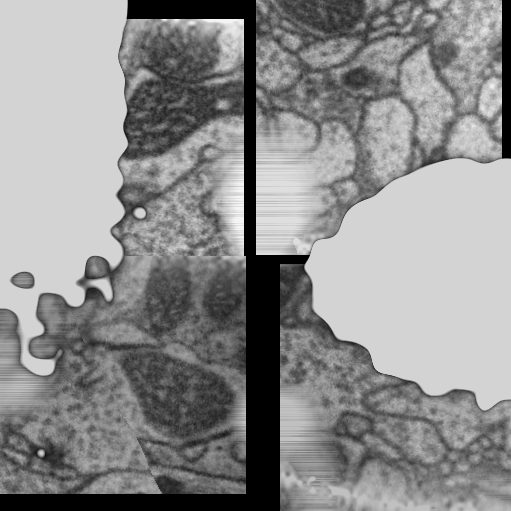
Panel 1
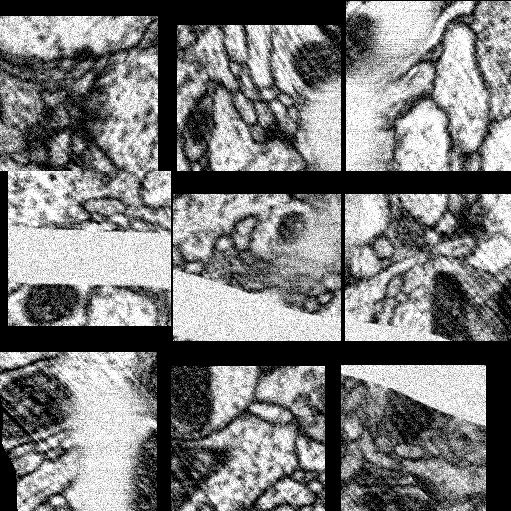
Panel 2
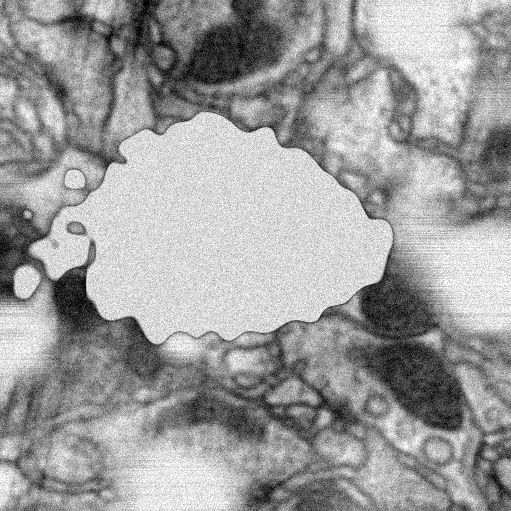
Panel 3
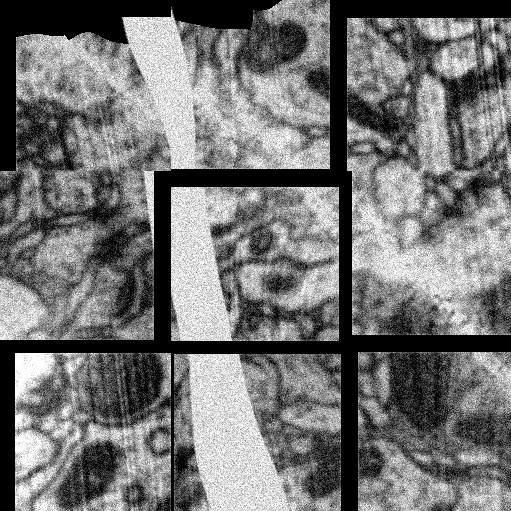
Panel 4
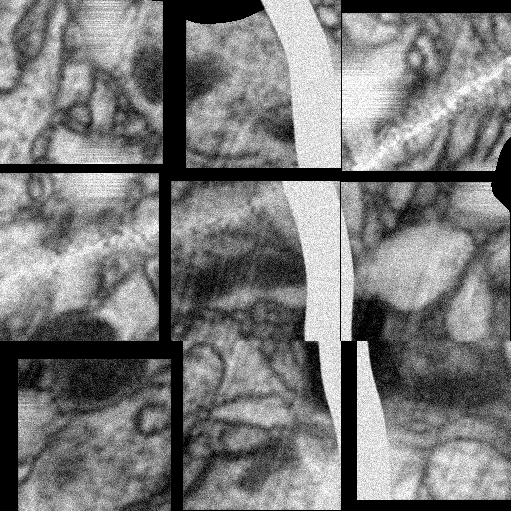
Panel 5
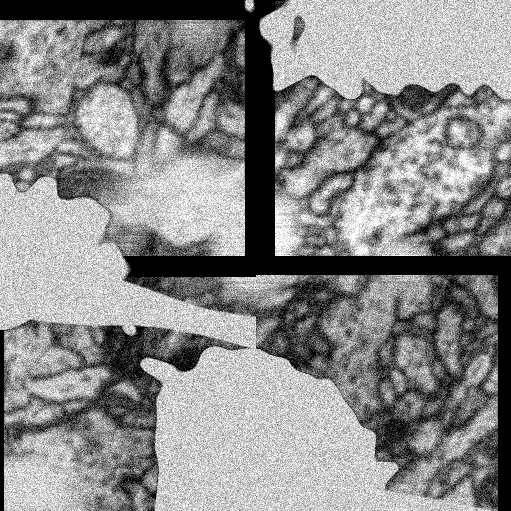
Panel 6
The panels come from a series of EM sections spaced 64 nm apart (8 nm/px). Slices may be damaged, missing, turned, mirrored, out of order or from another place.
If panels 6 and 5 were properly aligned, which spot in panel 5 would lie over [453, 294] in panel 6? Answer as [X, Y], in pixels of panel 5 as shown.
[108, 87]

